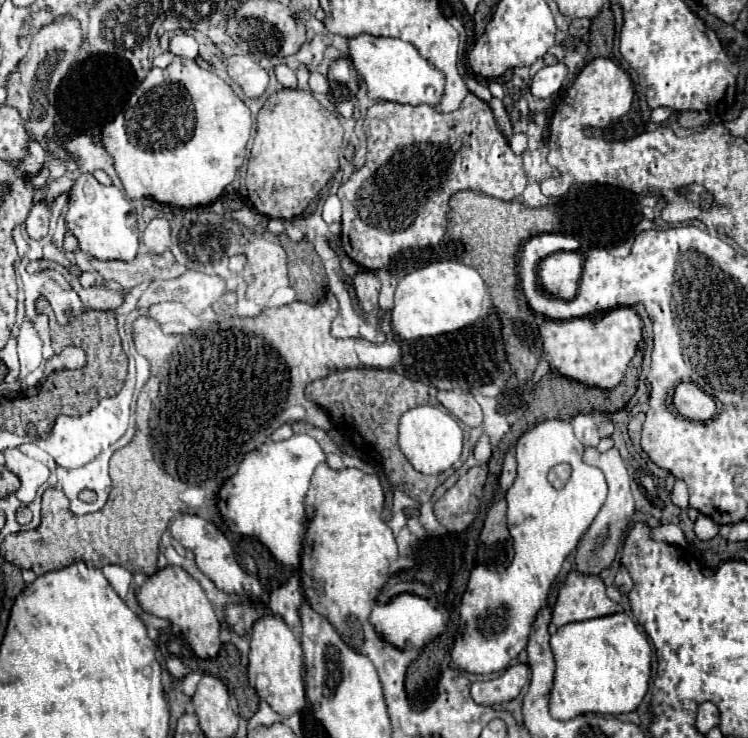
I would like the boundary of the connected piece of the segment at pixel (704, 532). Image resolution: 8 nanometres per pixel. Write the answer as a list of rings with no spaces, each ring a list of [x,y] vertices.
[[[699,514],[697,522],[695,522],[695,534],[699,540],[711,540],[715,534],[719,532],[719,524],[715,524],[715,520],[711,520],[709,516]]]

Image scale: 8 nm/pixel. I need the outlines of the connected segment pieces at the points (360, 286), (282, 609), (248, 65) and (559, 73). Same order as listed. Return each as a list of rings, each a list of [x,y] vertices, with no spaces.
[[[359,272],[353,278],[353,288],[355,288],[355,296],[357,296],[357,300],[359,300],[359,304],[363,306],[365,312],[371,312],[371,310],[377,308],[381,282],[379,282],[379,278],[375,274]]]
[[[293,576],[287,584],[271,592],[269,608],[273,614],[281,616],[289,628],[299,628],[301,618],[299,618],[299,606],[303,604],[303,592],[299,578]]]
[[[249,56],[229,58],[229,78],[241,86],[247,98],[259,98],[269,84],[269,74]]]
[[[557,62],[553,66],[545,66],[533,76],[531,84],[531,94],[535,98],[551,98],[557,94],[567,78],[567,66],[563,62]]]

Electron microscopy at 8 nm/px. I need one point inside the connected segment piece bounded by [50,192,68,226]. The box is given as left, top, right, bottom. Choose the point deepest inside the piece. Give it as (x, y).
(59, 203)

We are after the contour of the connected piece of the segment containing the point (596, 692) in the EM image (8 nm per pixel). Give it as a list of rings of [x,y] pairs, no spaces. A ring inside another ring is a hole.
[[[627,614],[561,626],[549,640],[555,656],[555,678],[549,692],[549,712],[557,720],[579,714],[633,712],[647,694],[651,676],[651,646]]]

